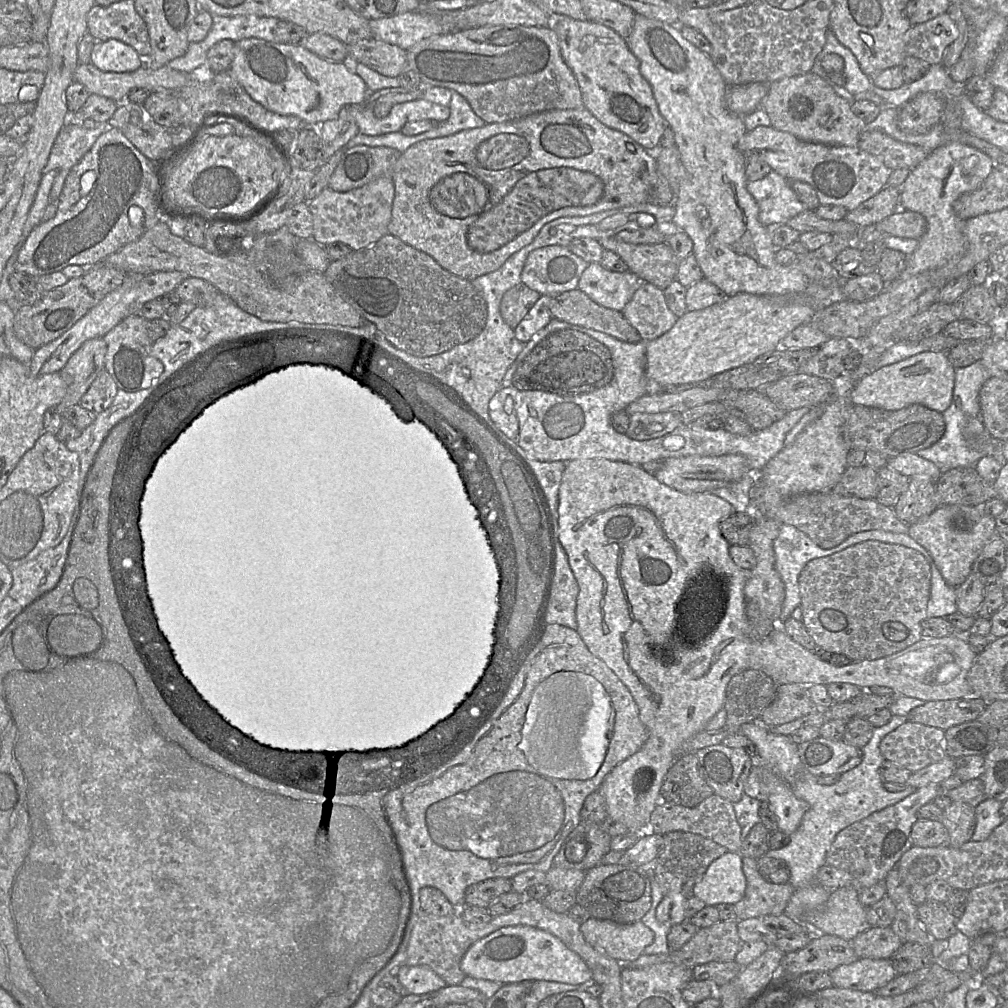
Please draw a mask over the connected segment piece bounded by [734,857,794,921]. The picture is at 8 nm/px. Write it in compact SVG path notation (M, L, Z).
M743 857L743 872L747 886L742 900L734 904L738 921L765 915L779 915L785 912L794 893L790 883L766 881L758 871L757 860Z

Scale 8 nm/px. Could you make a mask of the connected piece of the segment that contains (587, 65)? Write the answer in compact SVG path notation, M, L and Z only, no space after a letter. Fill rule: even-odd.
M552 17L549 26L556 32L561 55L578 82L583 107L602 124L624 133L645 150L659 150L666 122L658 110L650 84L639 71L639 60L630 51L626 39L594 21Z

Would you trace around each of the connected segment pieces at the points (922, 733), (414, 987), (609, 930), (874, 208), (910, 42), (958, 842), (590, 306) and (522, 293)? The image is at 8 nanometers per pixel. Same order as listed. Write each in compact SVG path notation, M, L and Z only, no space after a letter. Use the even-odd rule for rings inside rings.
M907 721L881 740L880 753L913 773L947 756L944 738L942 729Z
M403 965L397 973L398 980L408 994L424 995L447 986L446 982L428 966Z
M590 917L580 929L590 945L620 963L638 959L654 940L653 931L642 921L619 924Z
M887 185L857 208L848 211L845 219L858 226L869 226L897 211L902 211L899 210L899 190Z
M948 13L911 26L906 35L906 53L929 66L940 64L948 46L959 36L959 29Z
M952 801L943 809L941 823L948 833L948 845L959 848L971 840L975 825L975 808L967 803Z
M578 288L552 296L550 312L554 319L600 331L624 342L642 340L621 311L597 304Z
M520 282L504 293L500 302L501 316L514 329L540 297L538 292Z

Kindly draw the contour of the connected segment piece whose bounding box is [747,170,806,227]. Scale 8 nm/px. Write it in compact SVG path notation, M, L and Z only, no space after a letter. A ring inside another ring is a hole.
M774 172L756 181L747 181L747 190L759 206L759 220L766 227L785 225L787 221L801 212L806 211L804 205L797 198L790 186L789 180Z

